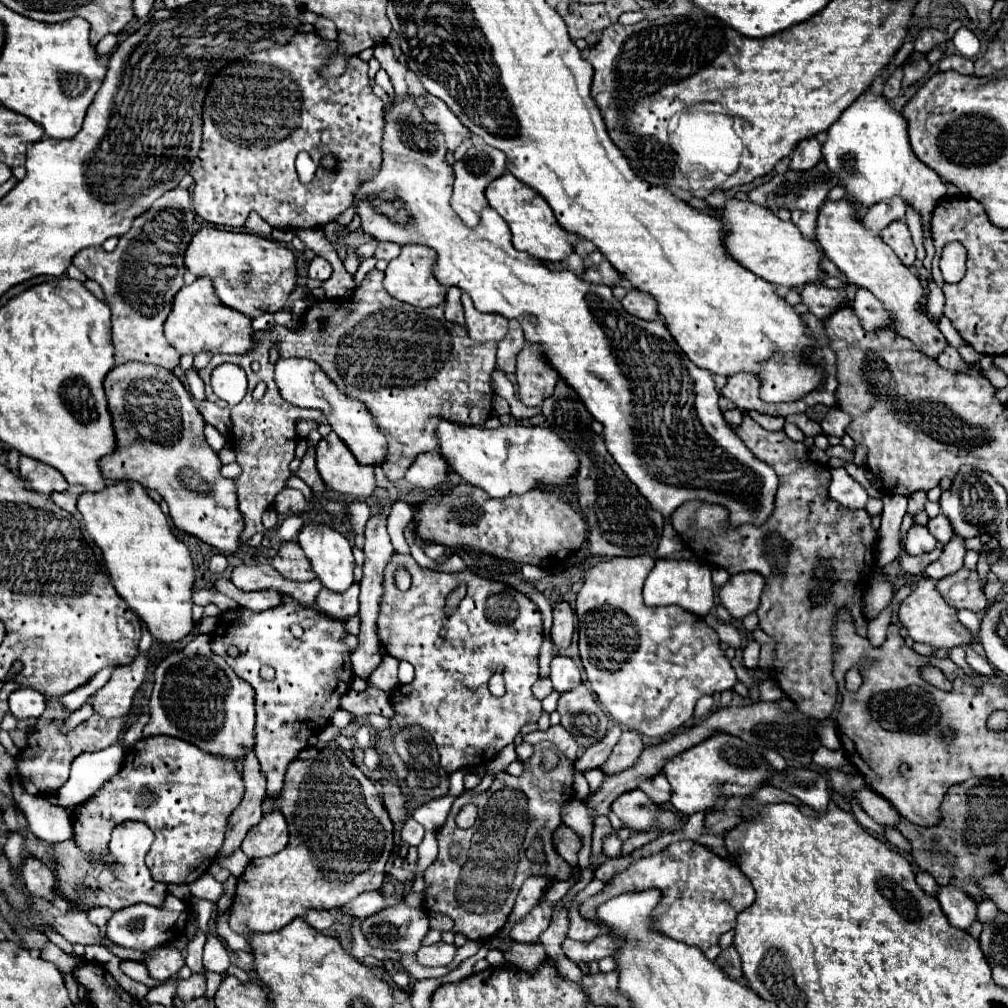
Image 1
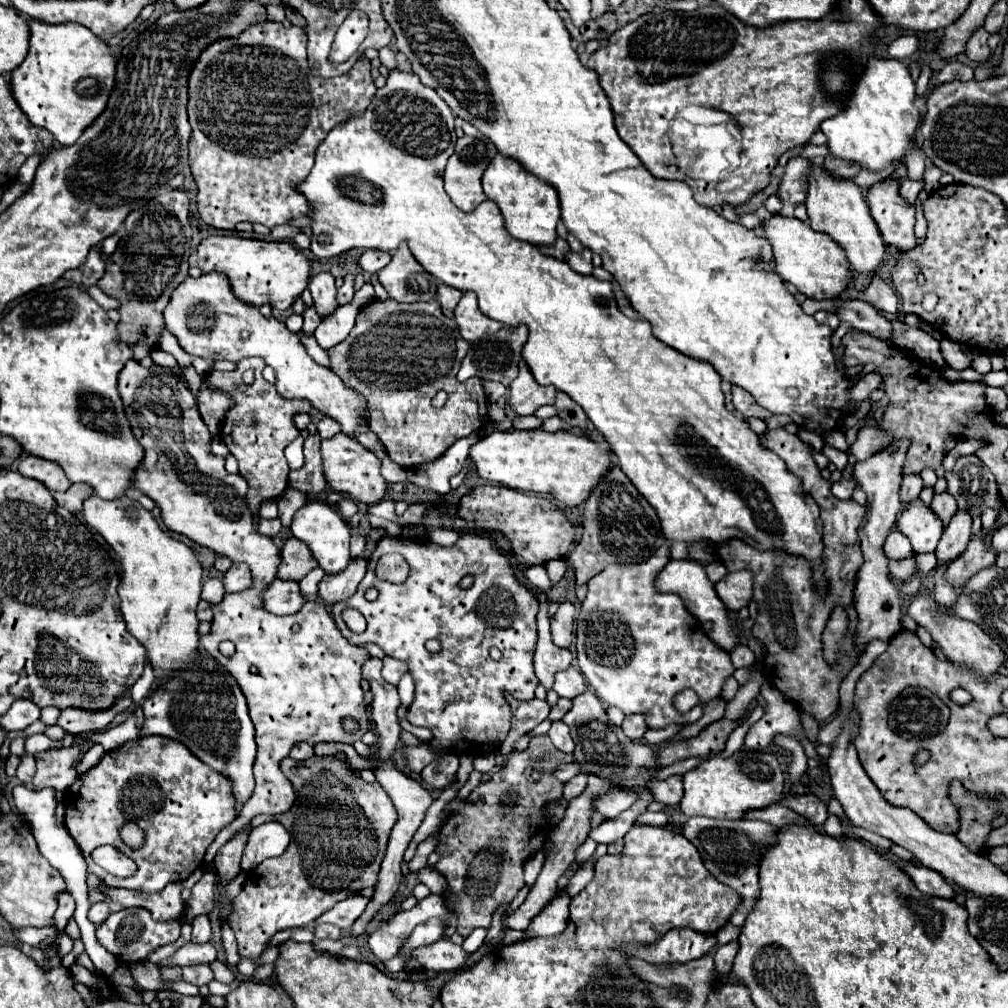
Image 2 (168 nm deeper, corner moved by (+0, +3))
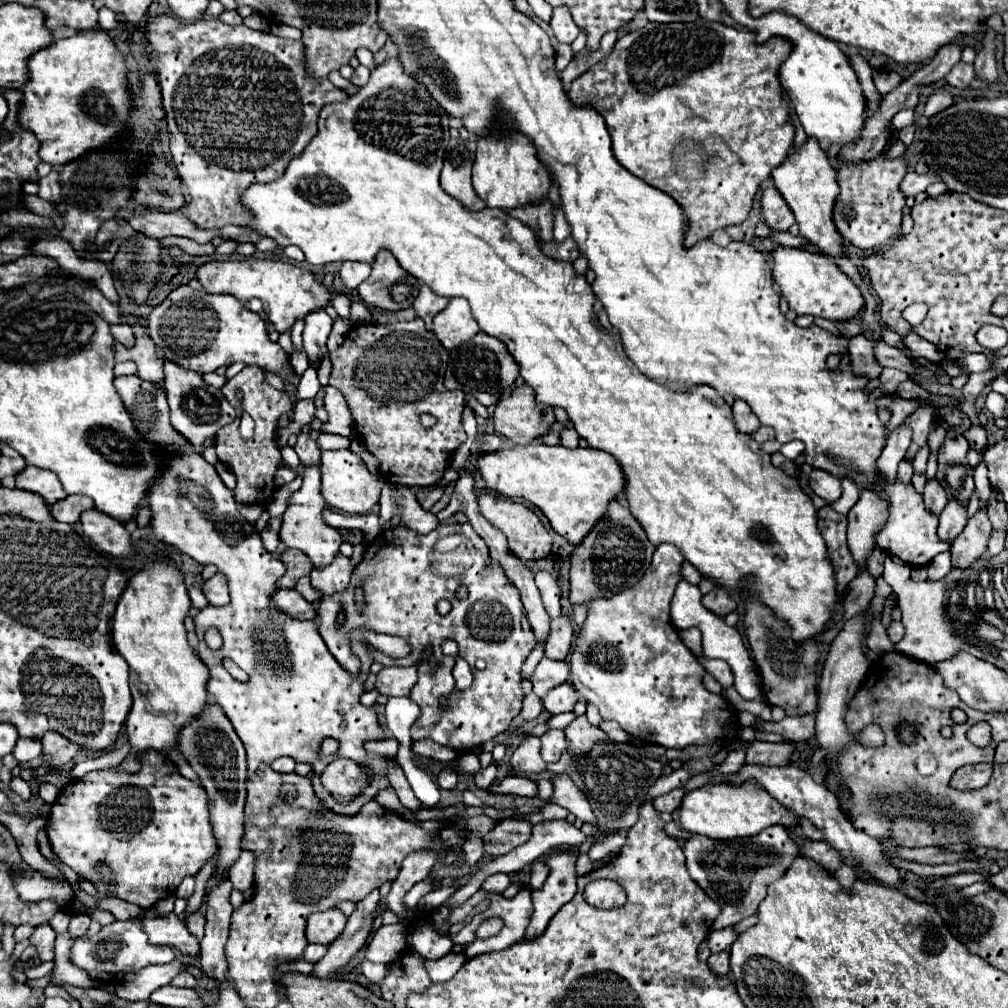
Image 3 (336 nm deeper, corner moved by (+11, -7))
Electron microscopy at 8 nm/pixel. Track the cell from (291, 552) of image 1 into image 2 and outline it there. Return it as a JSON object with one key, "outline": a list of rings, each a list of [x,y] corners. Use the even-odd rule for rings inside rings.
{"outline":[[[290,537],[284,543],[284,549],[282,549],[282,563],[280,563],[280,569],[278,569],[278,577],[300,581],[314,567],[318,567],[318,561],[314,561],[314,555],[310,553],[308,545],[300,539]]]}

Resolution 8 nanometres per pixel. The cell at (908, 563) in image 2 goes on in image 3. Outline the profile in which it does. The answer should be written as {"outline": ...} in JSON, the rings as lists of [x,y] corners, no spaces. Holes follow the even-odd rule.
{"outline":[[[877,549],[877,551],[873,551],[873,555],[869,557],[869,565],[867,565],[867,571],[871,573],[871,577],[873,577],[873,579],[881,577],[881,573],[883,573],[883,563],[879,561],[879,549]]]}

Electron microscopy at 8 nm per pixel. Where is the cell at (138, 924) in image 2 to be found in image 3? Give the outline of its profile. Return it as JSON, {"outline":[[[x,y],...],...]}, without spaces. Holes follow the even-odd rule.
{"outline":[[[133,919],[105,925],[93,937],[79,937],[75,939],[71,949],[71,961],[77,967],[85,969],[91,975],[91,979],[103,981],[103,983],[119,983],[131,971],[139,971],[147,965],[169,963],[171,959],[175,959],[175,951],[167,945],[151,945],[147,935],[141,931],[139,923]]]}

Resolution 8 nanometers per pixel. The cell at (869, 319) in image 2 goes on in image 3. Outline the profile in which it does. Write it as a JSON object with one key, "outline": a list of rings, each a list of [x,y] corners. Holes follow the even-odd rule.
{"outline":[[[883,339],[875,341],[873,349],[875,349],[875,359],[877,359],[877,363],[881,367],[895,367],[895,369],[901,369],[901,371],[905,371],[909,375],[917,373],[915,365],[909,361],[909,357],[901,349],[887,345]]]}

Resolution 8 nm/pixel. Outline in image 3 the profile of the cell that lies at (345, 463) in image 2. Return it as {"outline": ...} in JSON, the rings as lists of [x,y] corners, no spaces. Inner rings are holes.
{"outline":[[[337,449],[337,451],[321,451],[321,493],[333,509],[339,509],[347,515],[361,515],[371,511],[377,501],[383,487],[383,479],[379,475],[369,473],[363,459],[355,455],[351,449]]]}

